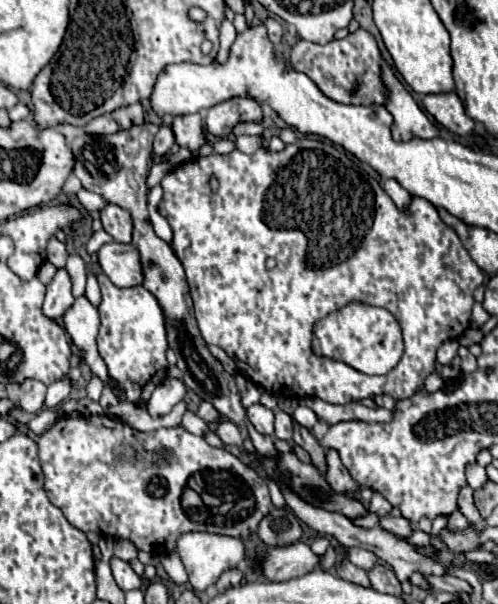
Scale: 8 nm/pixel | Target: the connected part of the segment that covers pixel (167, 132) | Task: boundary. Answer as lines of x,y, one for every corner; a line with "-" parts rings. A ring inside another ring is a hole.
162,124
156,138
154,138
154,156
164,158
170,152
172,144
174,144
174,134
172,134
168,124

